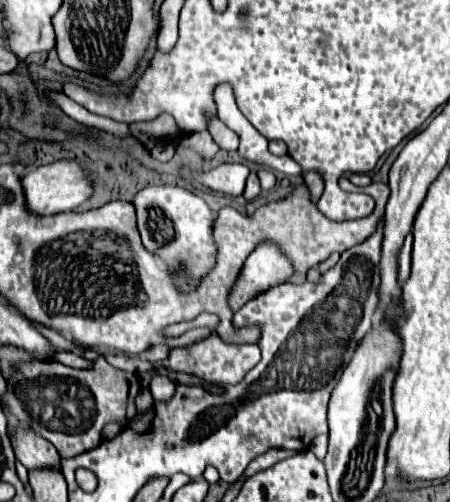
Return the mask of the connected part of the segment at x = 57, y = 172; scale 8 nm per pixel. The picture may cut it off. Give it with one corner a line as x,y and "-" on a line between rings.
55,161
51,165
37,167
21,177
21,185
25,193
25,207
29,213
35,215
57,215
57,213
73,211
83,201
87,201
93,193
85,169
75,161

